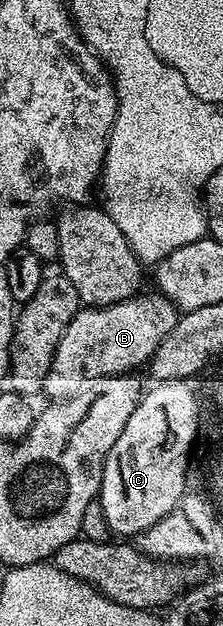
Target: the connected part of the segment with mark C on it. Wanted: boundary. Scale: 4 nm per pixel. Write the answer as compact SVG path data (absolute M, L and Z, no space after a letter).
M190 381L161 382L151 387L140 397L133 416L121 428L117 444L109 452L103 465L103 475L99 485L98 501L105 512L112 535L123 540L131 540L144 534L157 520L171 513L180 505L183 489L187 486L187 457L191 454L191 445L199 431L199 399Z

